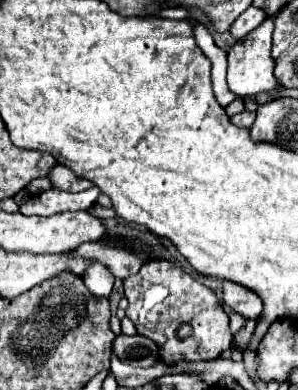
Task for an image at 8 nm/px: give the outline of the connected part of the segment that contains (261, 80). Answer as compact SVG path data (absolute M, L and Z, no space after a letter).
M267 17L257 29L253 29L245 39L237 41L229 53L227 53L227 83L229 89L237 95L237 97L249 97L249 95L257 95L263 91L273 91L275 87L279 87L273 69L273 57L271 57L271 33L273 33L273 17Z

